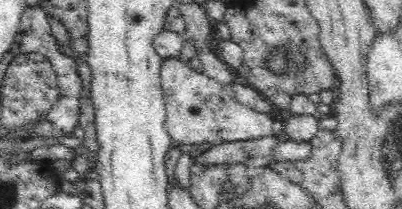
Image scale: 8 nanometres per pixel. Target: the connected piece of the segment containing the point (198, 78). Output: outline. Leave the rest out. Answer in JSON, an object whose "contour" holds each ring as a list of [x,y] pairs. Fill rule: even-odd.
{"contour":[[[178,58],[163,61],[161,83],[166,107],[165,129],[175,142],[195,145],[208,142],[215,145],[257,140],[271,135],[275,119],[239,104],[223,85],[204,73],[194,72]]]}

